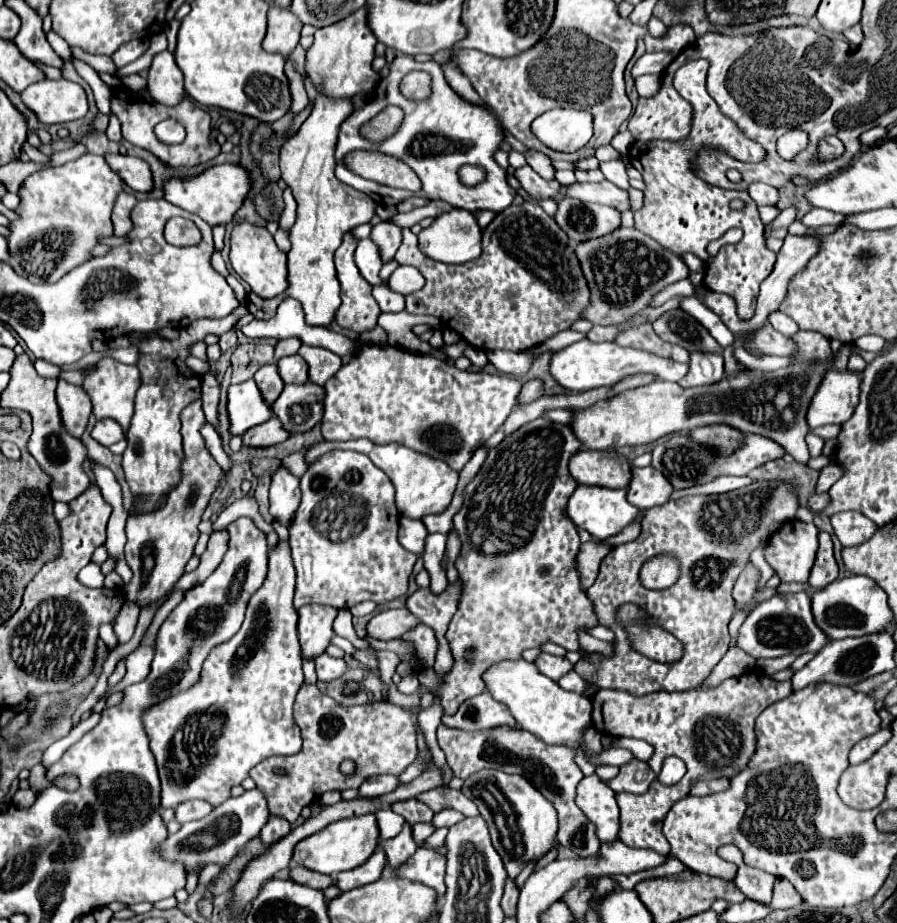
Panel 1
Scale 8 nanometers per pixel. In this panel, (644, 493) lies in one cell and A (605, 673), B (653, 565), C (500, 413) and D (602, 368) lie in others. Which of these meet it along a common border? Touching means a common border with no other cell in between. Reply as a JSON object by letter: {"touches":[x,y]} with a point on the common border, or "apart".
{"A":{"touches":[657,505]},"B":"apart","C":"apart","D":"apart"}

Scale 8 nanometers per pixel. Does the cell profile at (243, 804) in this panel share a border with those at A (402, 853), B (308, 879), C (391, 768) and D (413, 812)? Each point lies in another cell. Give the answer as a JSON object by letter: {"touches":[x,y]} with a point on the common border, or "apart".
{"A":"apart","B":"apart","C":{"touches":[266,798]},"D":"apart"}

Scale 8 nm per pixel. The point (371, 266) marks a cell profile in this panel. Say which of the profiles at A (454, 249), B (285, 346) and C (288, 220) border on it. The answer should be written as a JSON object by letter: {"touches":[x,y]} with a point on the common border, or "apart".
{"A":"apart","B":"apart","C":"apart"}

